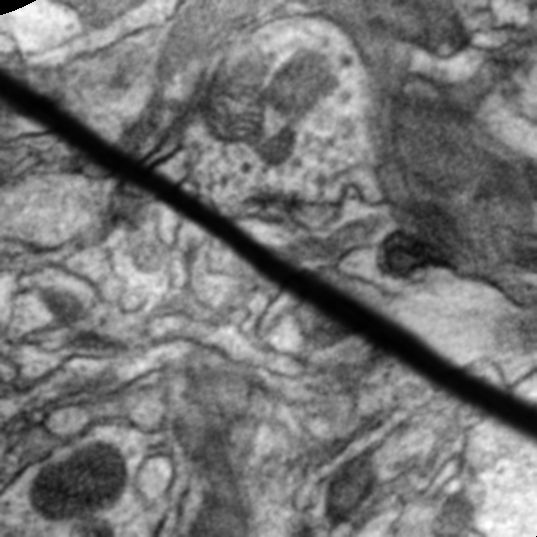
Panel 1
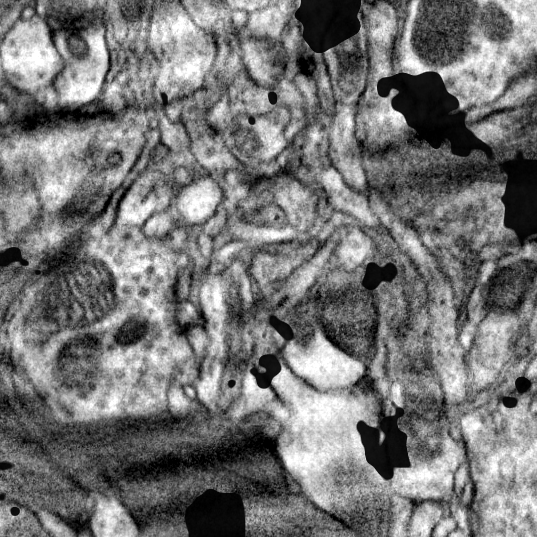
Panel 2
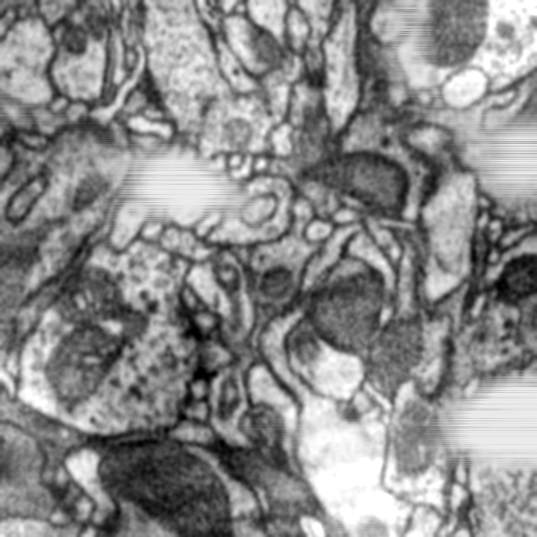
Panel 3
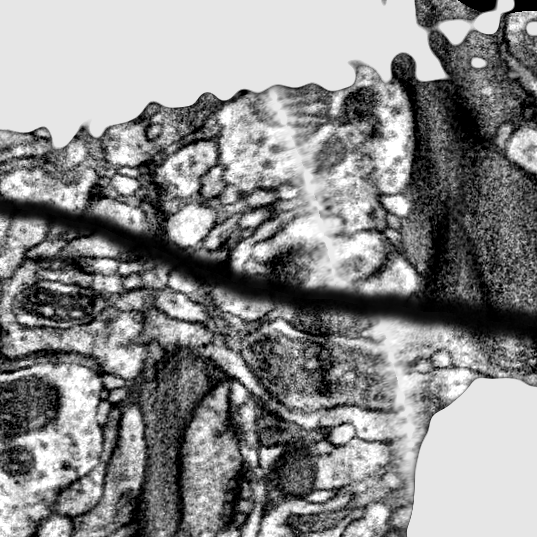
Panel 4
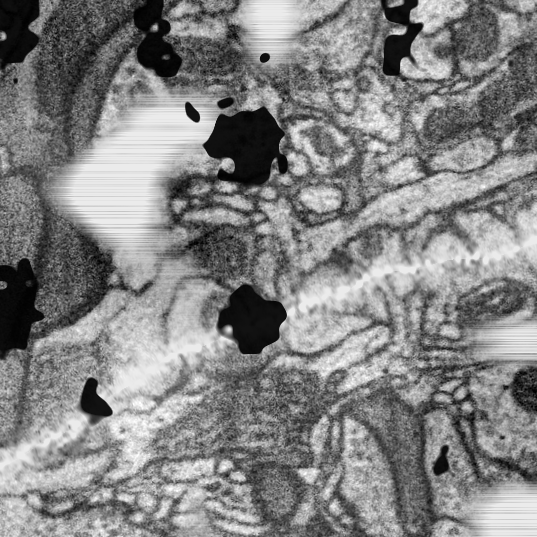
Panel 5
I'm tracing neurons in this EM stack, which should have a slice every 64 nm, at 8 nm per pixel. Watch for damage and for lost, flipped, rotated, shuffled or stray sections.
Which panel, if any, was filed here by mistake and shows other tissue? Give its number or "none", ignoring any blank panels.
none

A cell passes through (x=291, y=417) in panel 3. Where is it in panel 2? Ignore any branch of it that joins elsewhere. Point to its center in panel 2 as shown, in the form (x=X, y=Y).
(x=256, y=396)

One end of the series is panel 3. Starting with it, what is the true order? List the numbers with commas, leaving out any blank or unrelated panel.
3, 1, 2, 4, 5

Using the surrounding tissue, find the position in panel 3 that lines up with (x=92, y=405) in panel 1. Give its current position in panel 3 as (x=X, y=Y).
(x=375, y=50)

